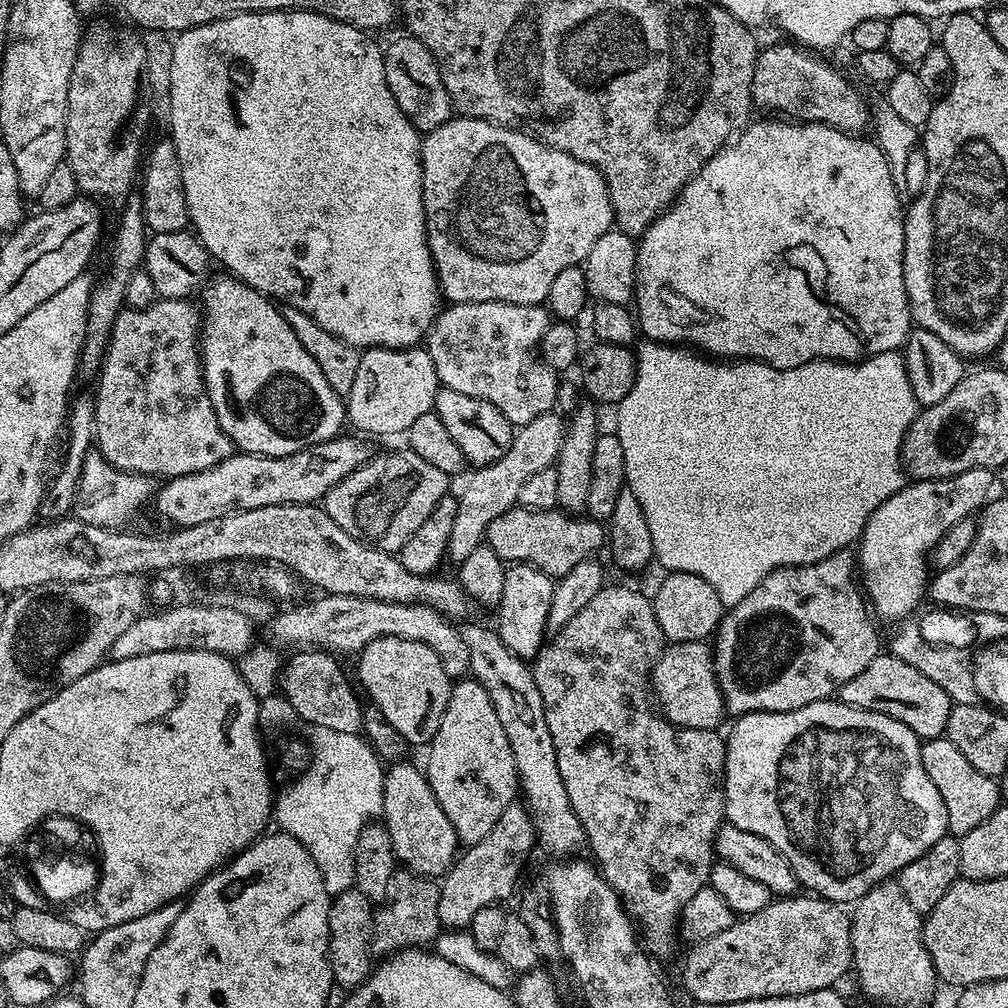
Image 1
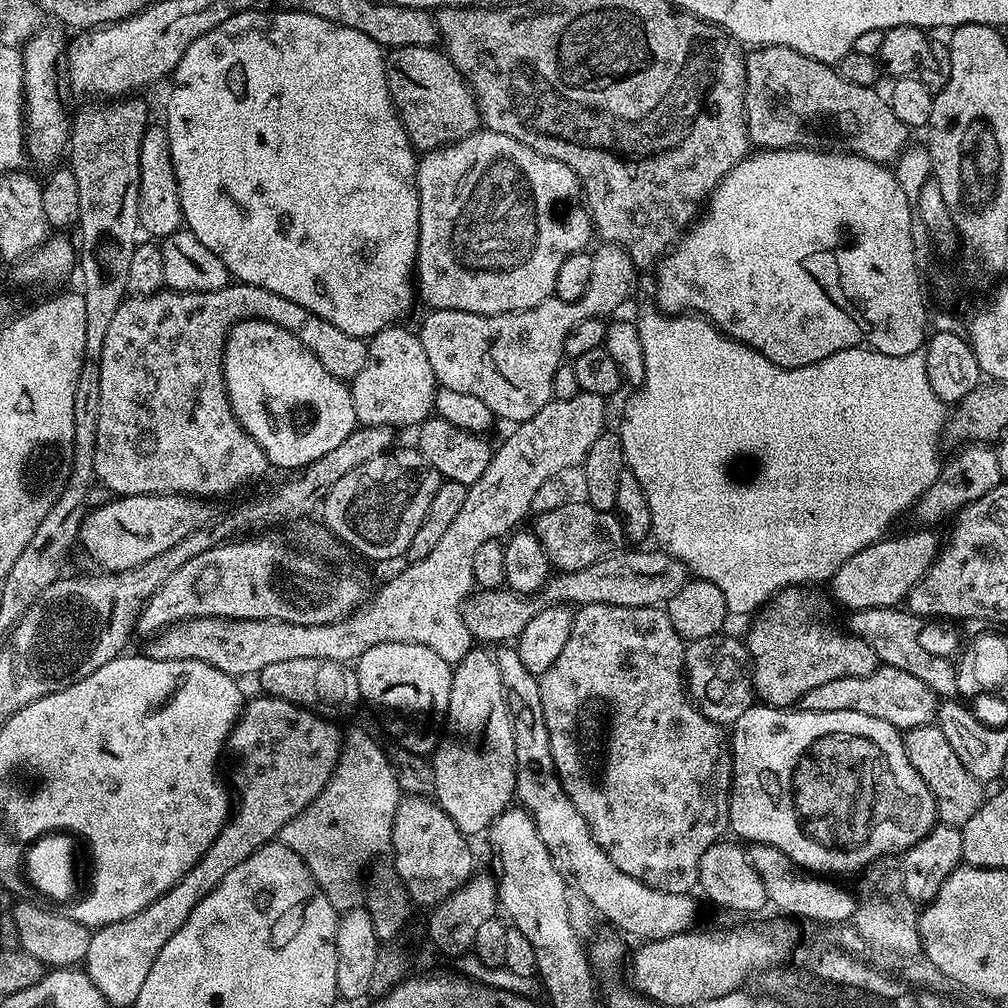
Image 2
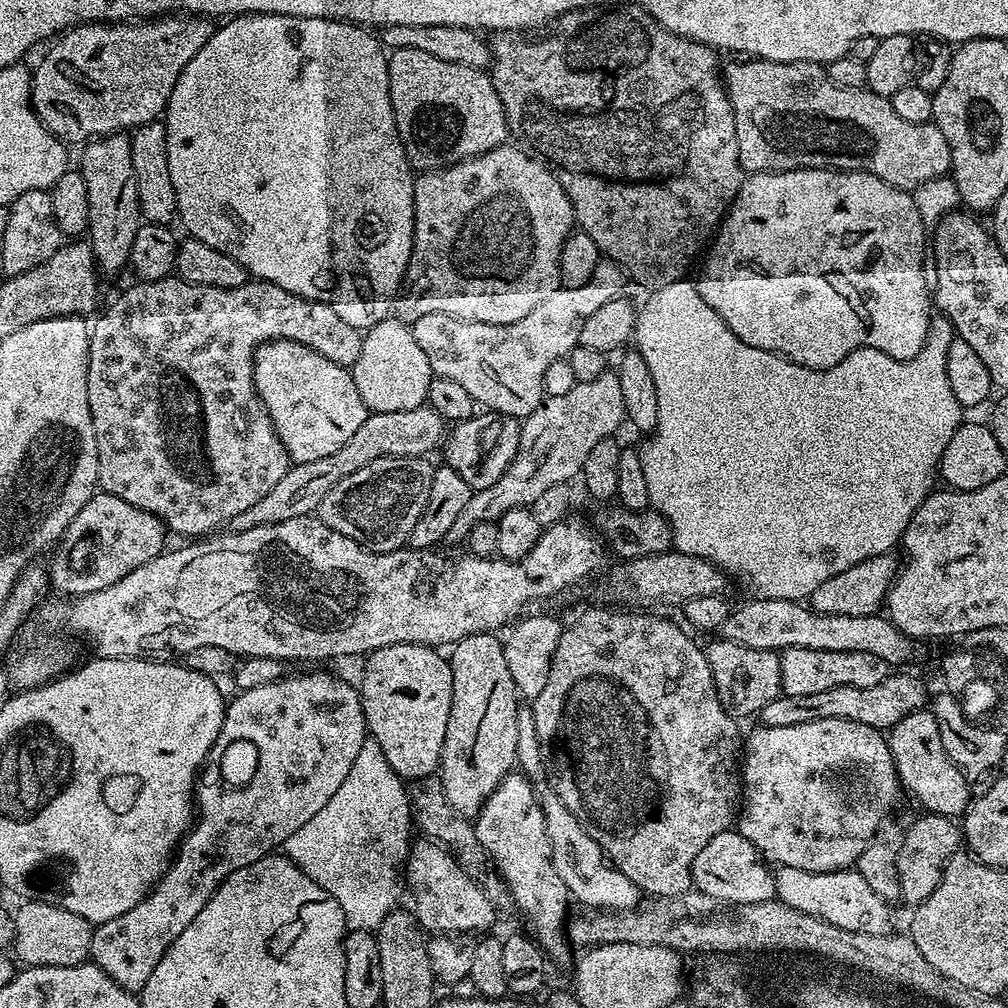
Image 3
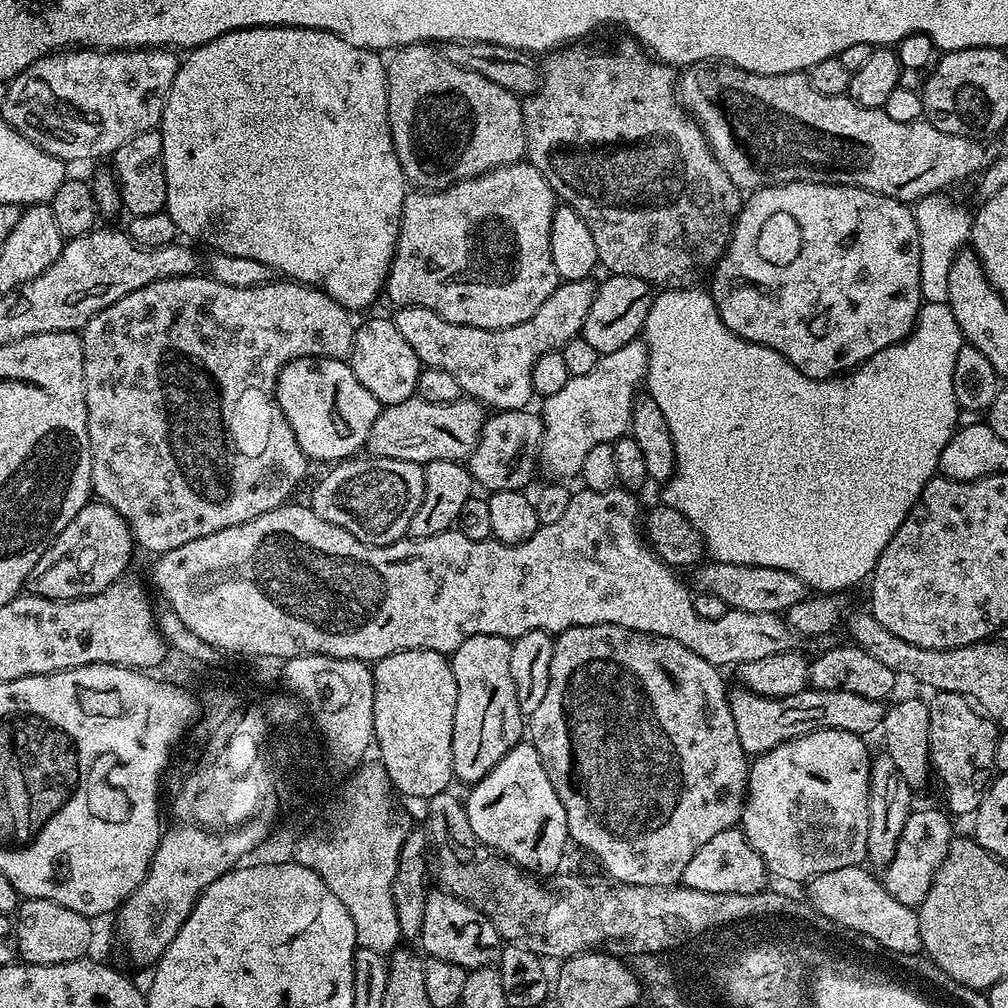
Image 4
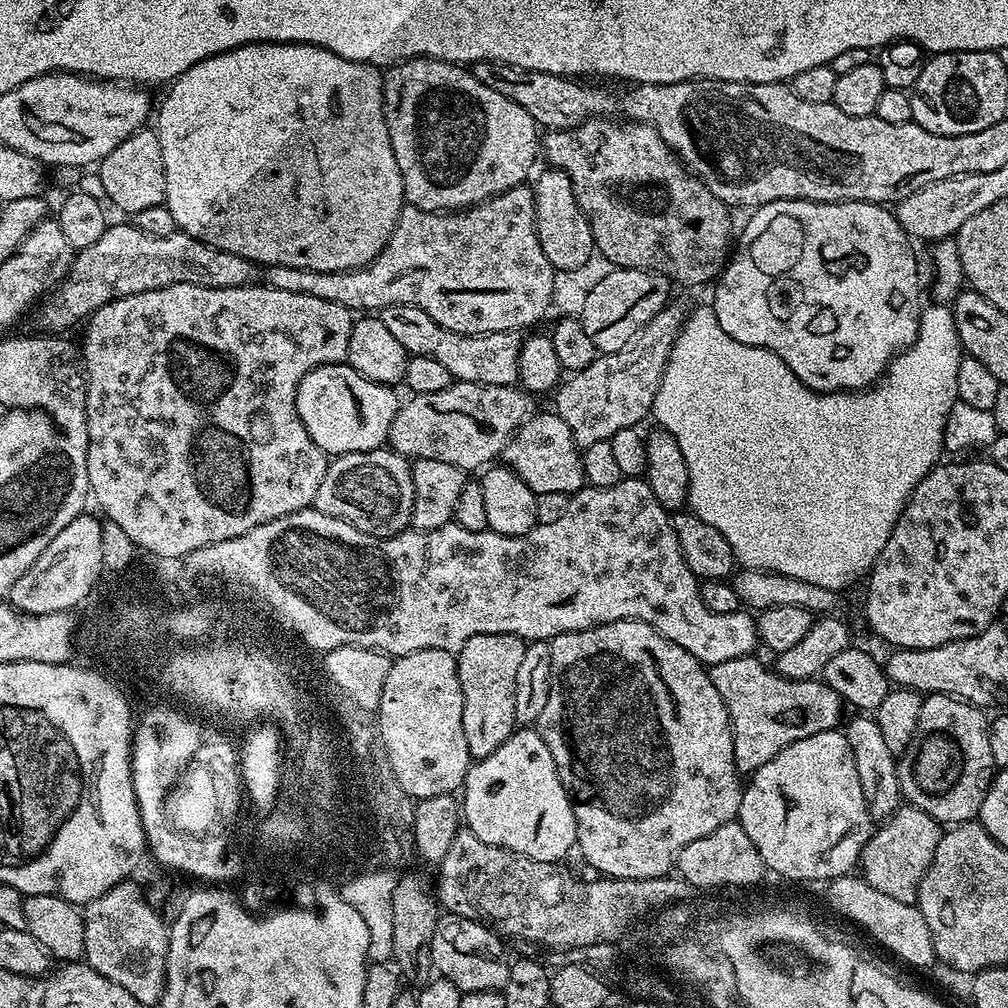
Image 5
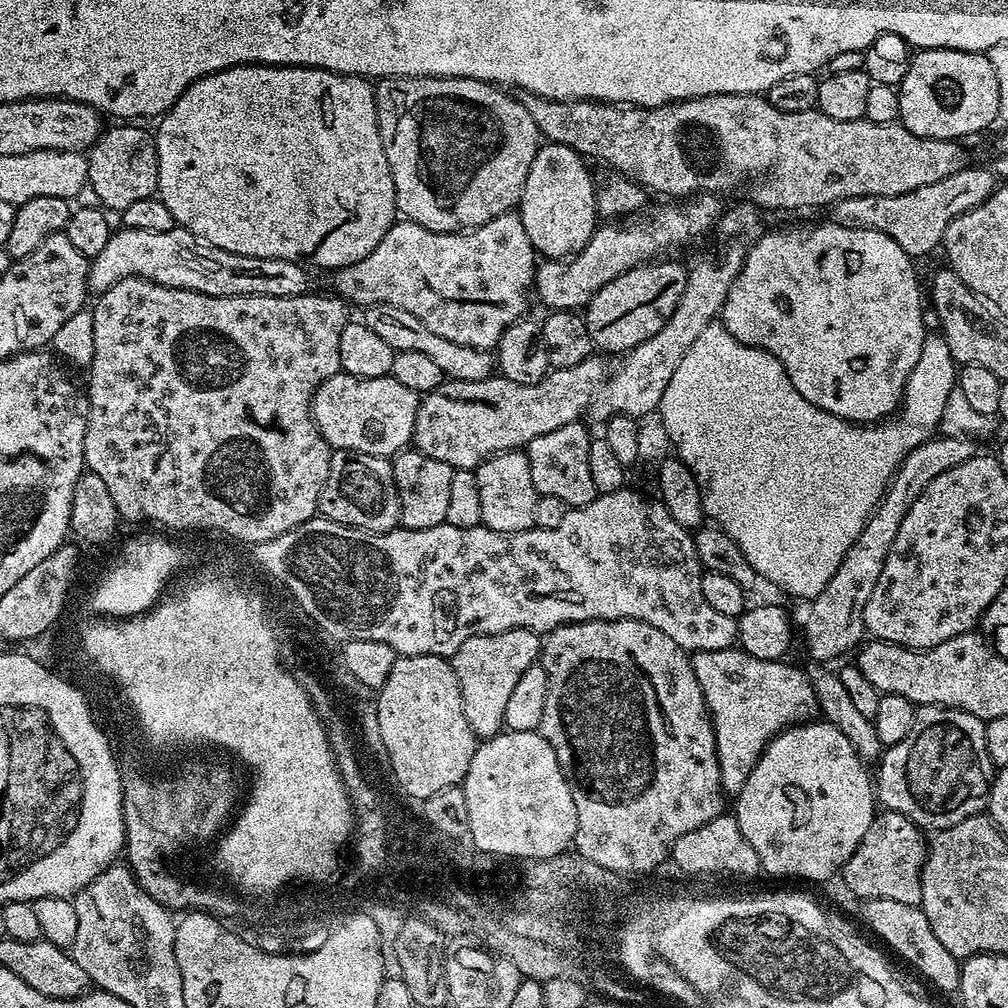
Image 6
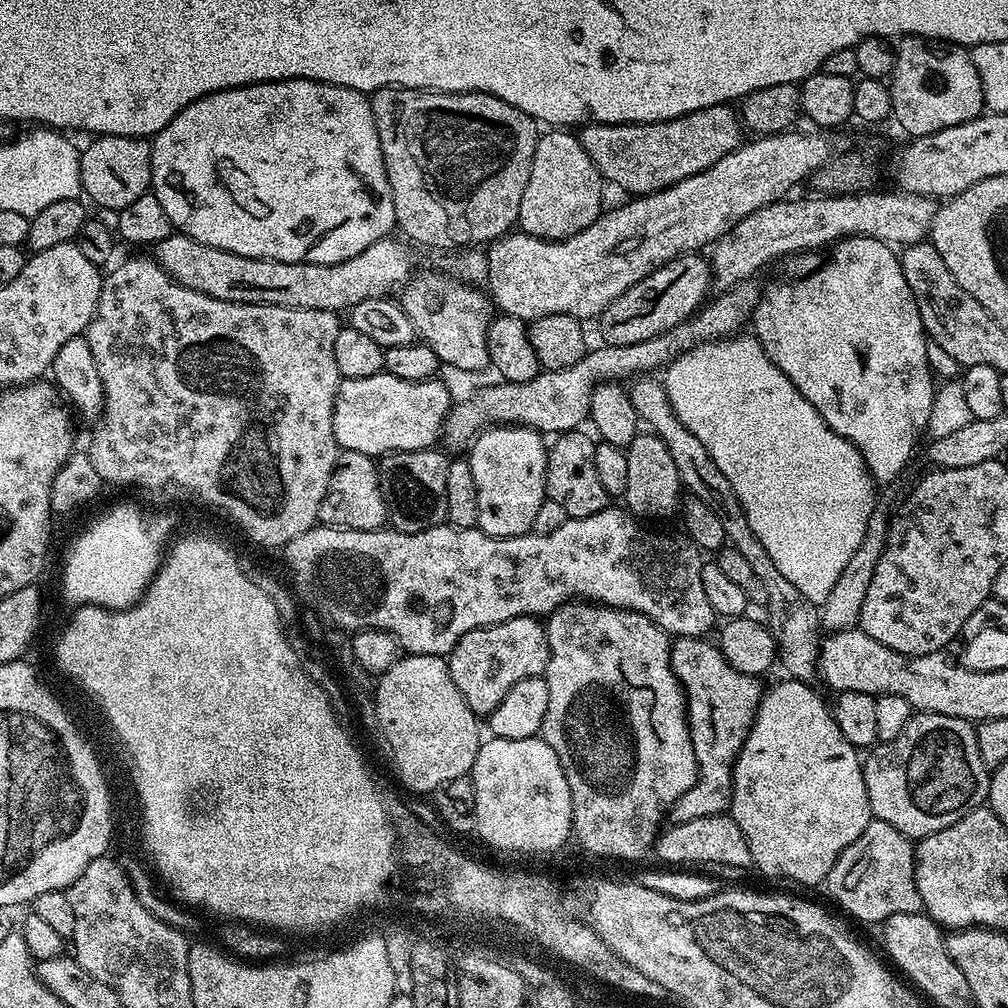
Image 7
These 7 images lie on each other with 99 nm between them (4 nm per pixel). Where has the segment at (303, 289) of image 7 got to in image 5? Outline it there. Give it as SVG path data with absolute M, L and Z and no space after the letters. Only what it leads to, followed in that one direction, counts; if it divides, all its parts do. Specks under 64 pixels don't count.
M132 222L126 224L113 223L94 242L94 246L79 249L71 257L68 273L63 280L39 301L40 309L36 312L36 320L41 324L43 331L48 334L64 334L67 328L74 324L87 321L93 312L102 306L114 302L118 298L126 298L130 294L142 294L146 290L158 290L175 284L193 284L207 288L242 288L257 279L258 268L251 260L242 258L233 252L218 250L206 242L193 236L187 236L177 230L168 237L156 237L152 233L143 232L135 227Z

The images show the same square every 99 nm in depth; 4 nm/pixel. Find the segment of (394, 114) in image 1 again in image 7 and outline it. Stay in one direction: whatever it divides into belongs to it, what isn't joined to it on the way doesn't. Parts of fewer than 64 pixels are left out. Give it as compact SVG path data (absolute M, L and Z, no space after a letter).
M262 80L259 84L247 84L244 88L227 88L221 92L215 92L190 102L190 106L183 108L161 132L151 137L150 143L152 146L152 187L150 192L161 202L163 210L166 210L166 215L172 223L173 229L179 230L183 235L194 238L198 242L206 242L206 246L214 246L218 250L230 250L234 254L242 254L246 258L304 262L305 264L337 264L338 262L346 262L350 258L354 258L354 254L362 254L362 250L366 250L366 246L385 239L391 233L388 231L393 231L396 228L394 198L390 190L390 182L386 178L386 166L382 158L382 146L378 142L378 130L374 122L374 114L372 113L372 102L365 93L353 88L327 84L321 80Z

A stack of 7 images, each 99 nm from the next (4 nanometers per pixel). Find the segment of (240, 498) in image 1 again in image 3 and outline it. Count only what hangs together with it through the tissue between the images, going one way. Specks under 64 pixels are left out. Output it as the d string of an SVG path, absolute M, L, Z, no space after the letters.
M97 491L86 506L74 514L58 541L56 557L47 569L51 587L60 591L64 598L106 590L126 578L130 570L138 570L138 566L161 555L166 548L164 536L165 526L157 516L138 510L138 506L130 506L130 502L122 502L122 498L114 494Z

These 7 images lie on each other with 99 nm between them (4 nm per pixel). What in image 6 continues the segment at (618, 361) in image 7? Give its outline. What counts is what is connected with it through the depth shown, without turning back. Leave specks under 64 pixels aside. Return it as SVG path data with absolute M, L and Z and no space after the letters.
M600 354L587 356L578 366L569 368L553 368L542 382L534 382L530 386L522 386L518 382L510 382L499 374L493 374L484 380L449 380L439 384L433 392L427 393L420 401L420 409L416 415L416 425L412 435L415 451L426 454L430 458L438 458L438 462L446 462L453 470L458 468L475 469L484 460L496 456L499 452L511 452L523 449L538 434L550 434L550 430L558 430L558 426L575 424L587 413L588 405L596 396L596 391L606 379L604 372L605 357Z

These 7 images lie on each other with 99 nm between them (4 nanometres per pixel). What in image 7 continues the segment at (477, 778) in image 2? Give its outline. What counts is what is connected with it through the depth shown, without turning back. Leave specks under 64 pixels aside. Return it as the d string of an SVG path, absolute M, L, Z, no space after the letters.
M534 616L510 618L506 622L470 630L446 659L450 678L454 678L454 686L462 690L466 706L470 706L477 717L484 718L496 709L506 694L510 694L514 682L544 675L548 665L548 629Z

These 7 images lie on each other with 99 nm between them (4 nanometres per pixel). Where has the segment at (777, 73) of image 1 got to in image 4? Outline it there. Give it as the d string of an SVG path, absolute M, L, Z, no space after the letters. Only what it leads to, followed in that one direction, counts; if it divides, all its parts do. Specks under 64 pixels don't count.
M705 62L703 64L687 65L678 76L678 99L685 109L690 113L691 119L695 120L704 129L704 136L712 145L712 152L716 155L716 161L726 170L730 182L741 190L755 190L757 188L770 188L773 184L789 184L805 180L815 184L845 184L855 188L865 188L868 192L877 192L879 196L889 196L895 200L915 202L924 196L935 192L948 190L951 184L972 176L989 167L988 152L983 148L979 139L971 136L959 136L958 134L946 134L929 124L927 119L921 118L914 122L894 122L890 114L886 114L883 108L867 108L858 106L858 102L851 100L846 94L842 96L831 96L830 94L818 94L810 82L807 72L791 72L790 74L754 74L741 68L736 68L727 62Z

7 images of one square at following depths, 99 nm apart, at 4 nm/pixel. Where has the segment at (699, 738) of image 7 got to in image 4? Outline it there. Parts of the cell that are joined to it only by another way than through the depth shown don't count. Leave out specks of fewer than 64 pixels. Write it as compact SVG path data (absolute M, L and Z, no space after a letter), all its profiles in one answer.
M743 686L733 687L728 694L730 714L734 714L734 730L738 730L738 742L749 757L761 756L774 746L817 732L823 728L850 730L854 734L867 737L881 727L884 722L885 705L878 700L862 698L862 694L850 694L846 690L818 690L811 686L798 694L782 698L760 696L749 692Z

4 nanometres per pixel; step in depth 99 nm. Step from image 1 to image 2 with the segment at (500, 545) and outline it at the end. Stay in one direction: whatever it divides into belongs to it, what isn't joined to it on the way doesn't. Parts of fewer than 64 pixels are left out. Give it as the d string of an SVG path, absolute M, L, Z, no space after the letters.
M587 502L549 508L549 512L544 512L537 518L534 531L542 542L553 569L561 572L582 570L625 547L624 531L615 511L603 512Z

